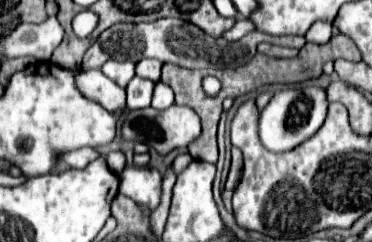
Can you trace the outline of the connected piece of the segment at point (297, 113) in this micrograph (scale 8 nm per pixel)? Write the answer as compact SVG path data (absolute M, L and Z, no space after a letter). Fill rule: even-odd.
M302 86L278 90L260 116L260 140L272 152L286 152L308 140L326 120L328 100L326 90L320 86Z

